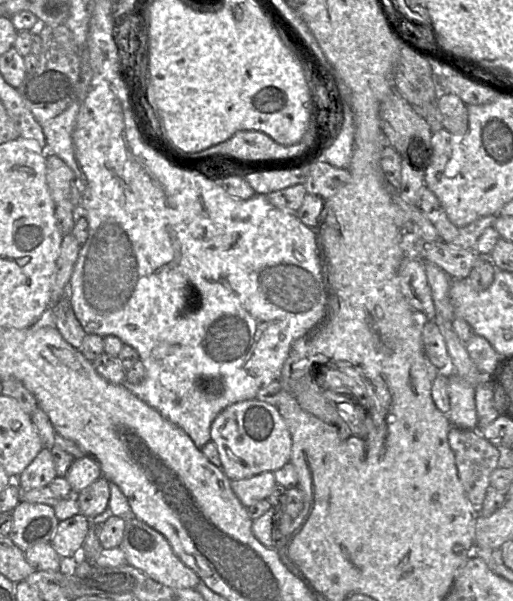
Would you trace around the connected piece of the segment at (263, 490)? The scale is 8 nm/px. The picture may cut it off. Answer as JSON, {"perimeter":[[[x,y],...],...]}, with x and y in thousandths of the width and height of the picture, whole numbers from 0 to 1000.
{"perimeter":[[[513,785],[468,799],[448,799],[452,817],[480,845],[520,830],[538,800],[532,785]]]}

